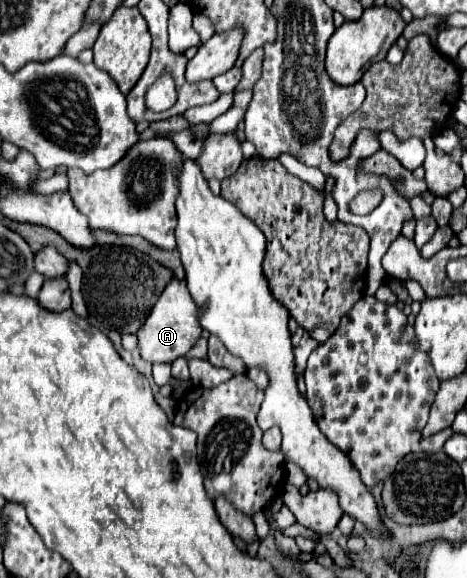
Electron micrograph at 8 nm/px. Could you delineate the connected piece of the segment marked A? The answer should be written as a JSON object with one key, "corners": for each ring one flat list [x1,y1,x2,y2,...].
{"corners":[[171,279,165,291,159,295,157,303,149,311,147,319,143,321,141,329,135,333,141,359,147,363,171,363,177,357,187,355,187,351,197,343,201,337,201,327,197,321,197,305,193,305,193,297,185,289,185,281]]}

